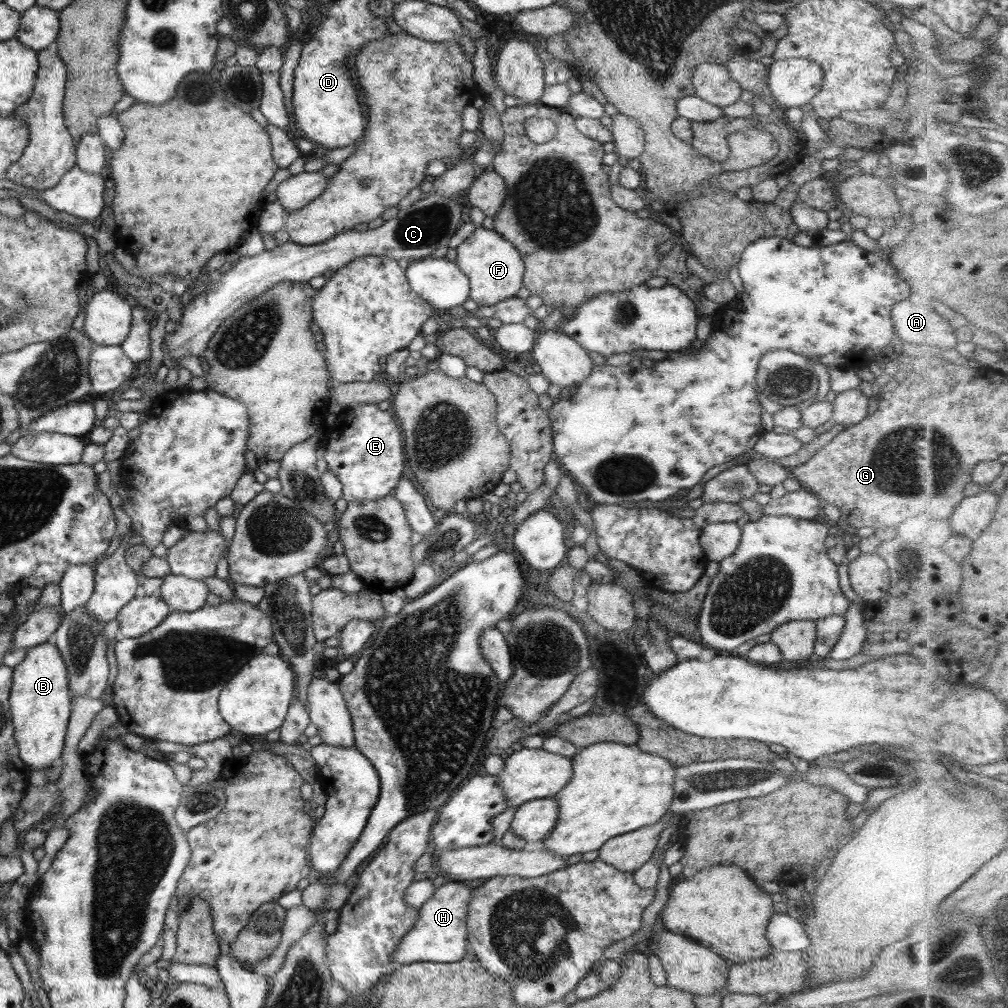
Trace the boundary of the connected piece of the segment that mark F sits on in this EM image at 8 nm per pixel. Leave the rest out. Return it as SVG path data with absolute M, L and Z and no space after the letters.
M477 227L462 244L456 247L455 263L469 278L470 298L480 306L493 305L516 297L523 286L525 264L518 250L500 233L484 227Z

